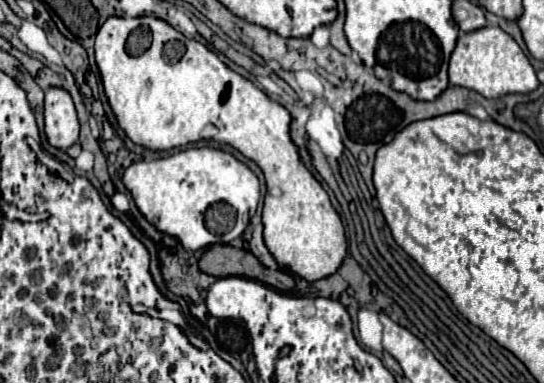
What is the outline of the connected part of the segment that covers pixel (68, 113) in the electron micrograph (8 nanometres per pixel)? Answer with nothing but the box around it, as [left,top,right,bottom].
[47,87,79,149]

